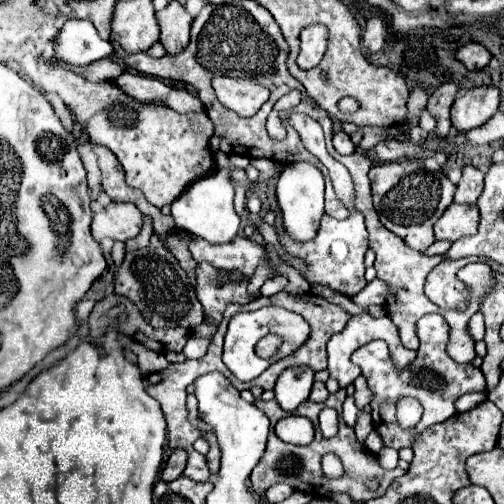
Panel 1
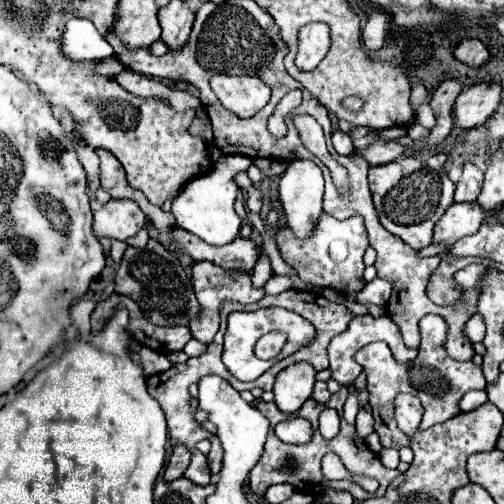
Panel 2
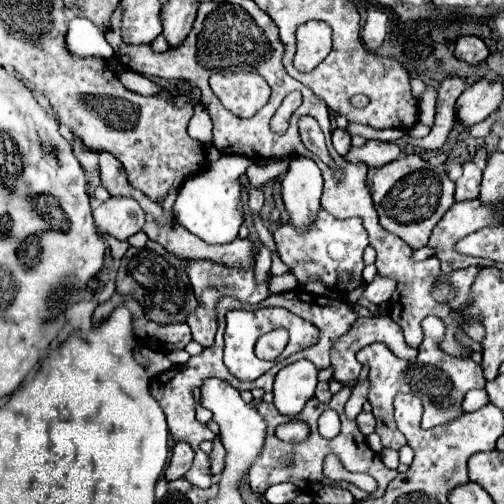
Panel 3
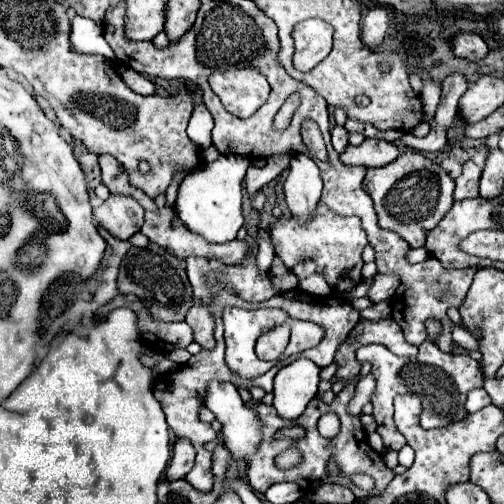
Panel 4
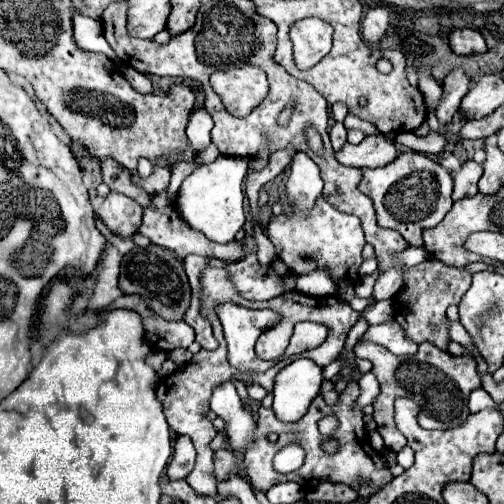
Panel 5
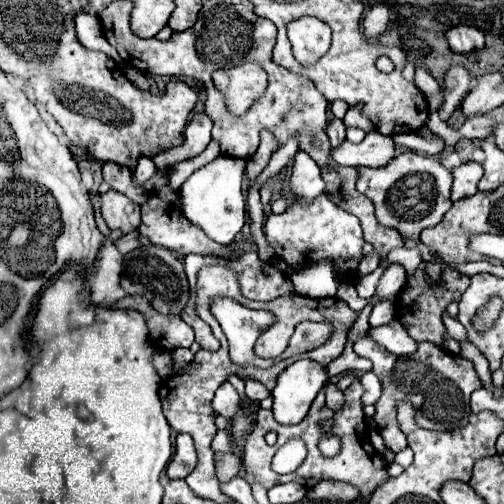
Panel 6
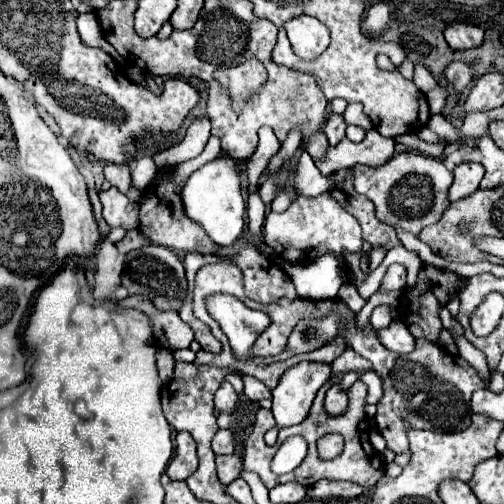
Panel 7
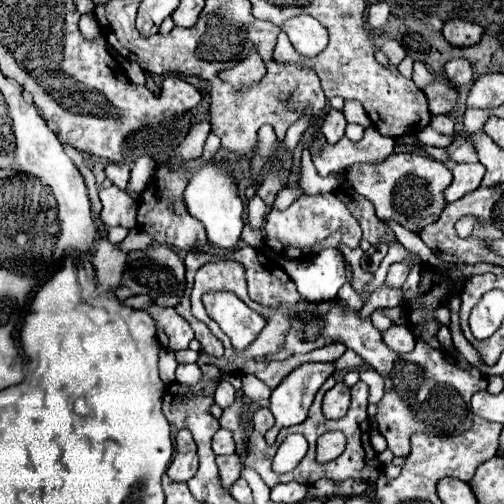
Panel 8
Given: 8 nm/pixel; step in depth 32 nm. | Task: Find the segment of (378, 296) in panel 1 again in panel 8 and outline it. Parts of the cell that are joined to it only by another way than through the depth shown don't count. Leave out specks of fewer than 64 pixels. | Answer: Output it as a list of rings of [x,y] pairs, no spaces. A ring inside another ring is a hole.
[[[400,262],[400,264],[392,264],[390,270],[388,270],[388,276],[386,276],[386,286],[388,288],[402,288],[402,284],[406,282],[406,276],[408,276],[408,264],[406,262]]]

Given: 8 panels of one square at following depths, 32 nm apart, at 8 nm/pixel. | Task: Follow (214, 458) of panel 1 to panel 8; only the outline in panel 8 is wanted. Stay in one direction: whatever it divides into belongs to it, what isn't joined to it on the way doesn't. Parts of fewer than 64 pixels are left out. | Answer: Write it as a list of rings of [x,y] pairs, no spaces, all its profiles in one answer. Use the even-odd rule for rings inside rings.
[[[236,454],[230,456],[216,456],[216,464],[220,470],[220,480],[224,488],[230,488],[238,478],[240,478],[240,470],[242,470],[242,462]]]

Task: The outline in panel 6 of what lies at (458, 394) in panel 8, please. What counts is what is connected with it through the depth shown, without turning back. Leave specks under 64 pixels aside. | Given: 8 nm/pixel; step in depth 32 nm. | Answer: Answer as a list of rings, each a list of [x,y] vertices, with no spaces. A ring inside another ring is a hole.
[[[300,322],[296,326],[296,333],[291,336],[284,354],[279,359],[314,350],[316,346],[324,344],[324,340],[328,340],[330,334],[332,334],[332,326],[328,322]],[[362,336],[354,344],[354,352],[362,358],[372,360],[372,372],[382,382],[382,396],[376,400],[374,420],[378,424],[378,432],[384,438],[386,446],[392,452],[404,450],[406,436],[398,428],[396,420],[396,404],[400,400],[412,400],[420,414],[416,414],[418,424],[428,430],[454,430],[456,426],[464,426],[470,416],[470,394],[476,388],[482,388],[482,382],[474,370],[474,364],[462,356],[450,356],[446,350],[440,350],[432,342],[420,342],[416,354],[412,356],[394,356],[384,346],[376,344],[368,336]]]

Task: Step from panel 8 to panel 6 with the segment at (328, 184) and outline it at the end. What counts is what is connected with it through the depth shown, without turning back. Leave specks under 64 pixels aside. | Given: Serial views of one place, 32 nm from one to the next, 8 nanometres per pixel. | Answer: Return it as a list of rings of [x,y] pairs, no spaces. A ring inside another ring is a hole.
[[[296,152],[288,188],[296,200],[304,202],[312,202],[312,198],[324,192],[324,180],[320,176],[320,170],[312,168],[312,158],[306,152]]]

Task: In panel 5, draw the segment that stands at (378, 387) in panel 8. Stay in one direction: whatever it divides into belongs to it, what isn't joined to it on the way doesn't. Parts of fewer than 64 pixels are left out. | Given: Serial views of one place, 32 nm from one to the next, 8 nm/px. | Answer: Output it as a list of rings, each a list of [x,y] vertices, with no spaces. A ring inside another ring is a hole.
[[[368,372],[368,374],[360,376],[358,384],[360,384],[360,396],[356,400],[356,408],[364,408],[366,404],[374,402],[374,398],[378,394],[378,380],[372,372]]]

